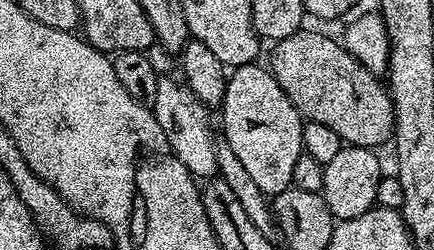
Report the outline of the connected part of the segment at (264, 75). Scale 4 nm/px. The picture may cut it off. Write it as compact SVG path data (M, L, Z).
M250 64L236 67L228 75L225 83L225 95L219 107L221 113L221 126L225 129L223 140L239 156L243 168L247 168L251 180L259 184L261 193L272 196L290 189L293 186L293 173L295 172L295 160L303 153L301 144L301 127L303 119L301 113L294 108L291 100L283 92L283 88L268 69L265 70L261 64Z

